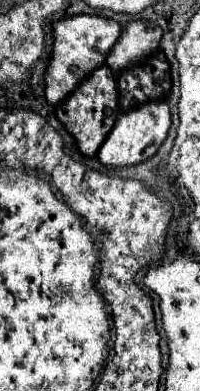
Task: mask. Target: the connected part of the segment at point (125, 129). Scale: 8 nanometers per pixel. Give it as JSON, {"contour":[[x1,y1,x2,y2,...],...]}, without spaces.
{"contour":[[152,101,142,105,140,109,134,109,126,115,122,115,114,129,110,131,108,139,102,143,100,151,98,151,98,161,104,167,130,167,130,165,140,165,142,161,150,159,158,147,162,145,162,141,166,139,166,133,170,129,170,109,166,101]]}

